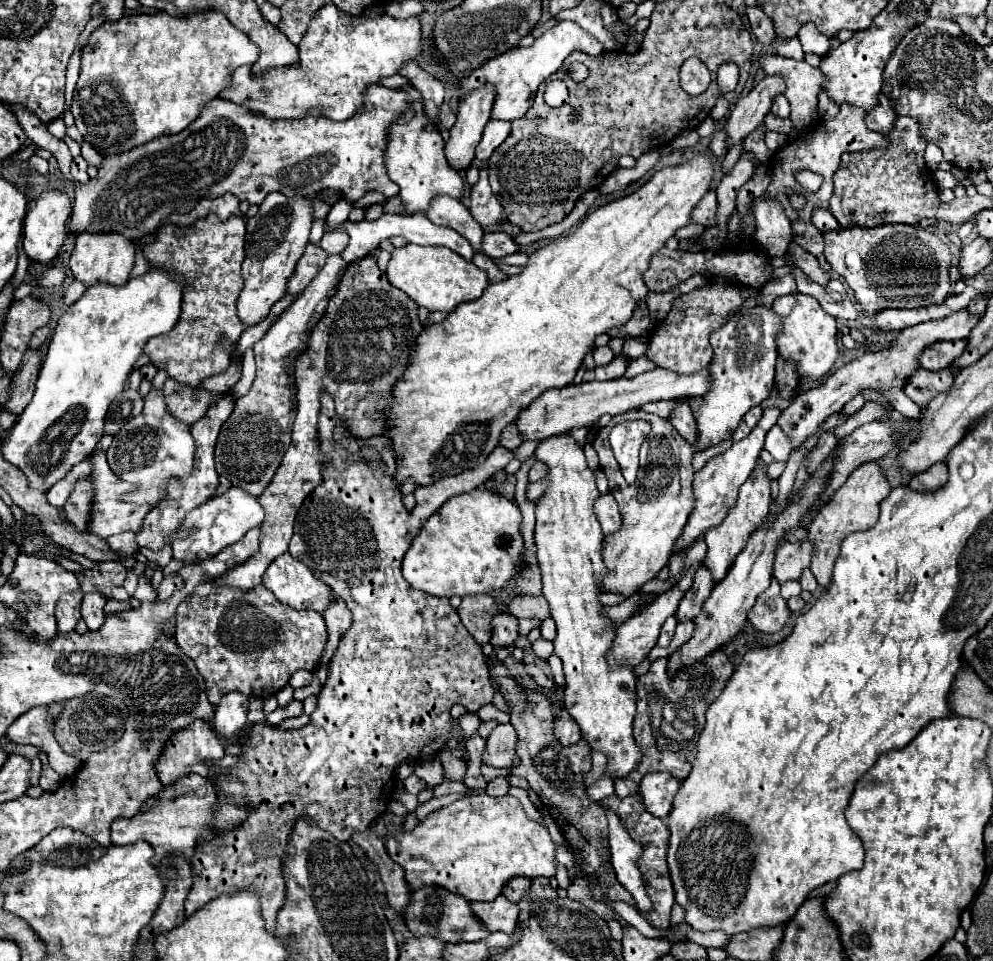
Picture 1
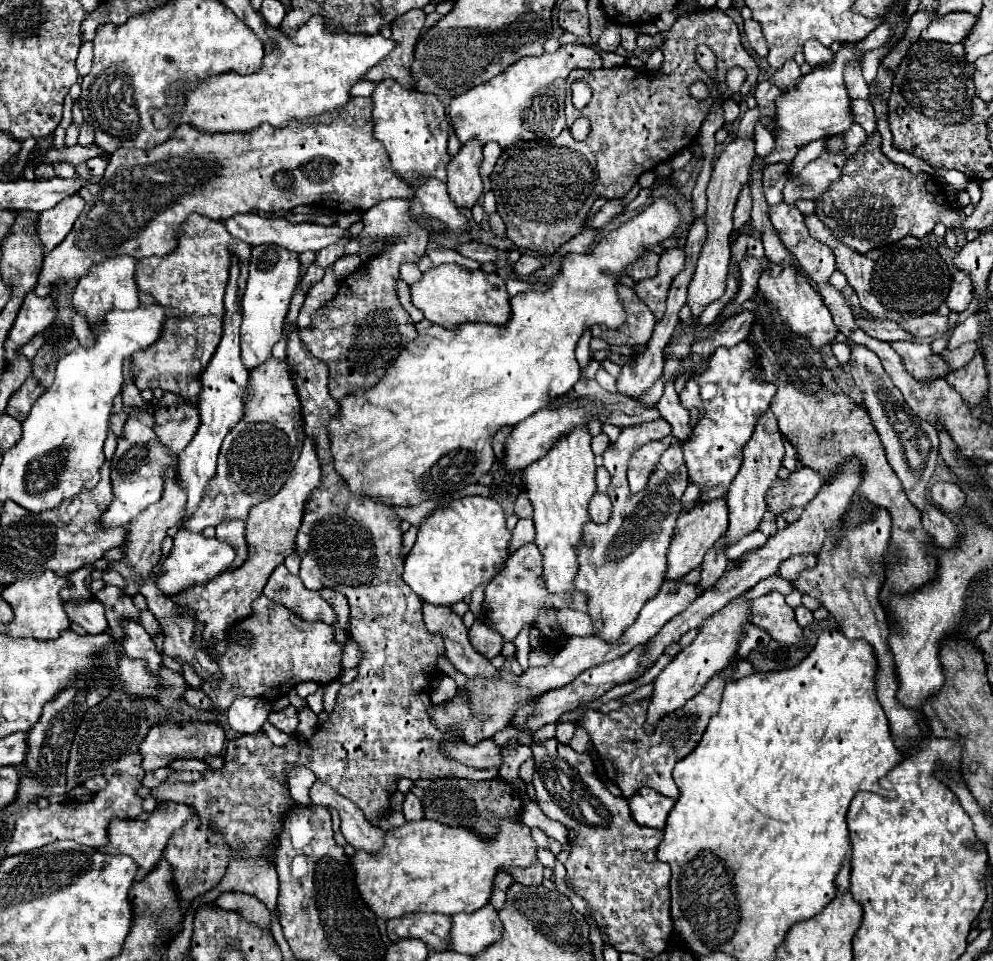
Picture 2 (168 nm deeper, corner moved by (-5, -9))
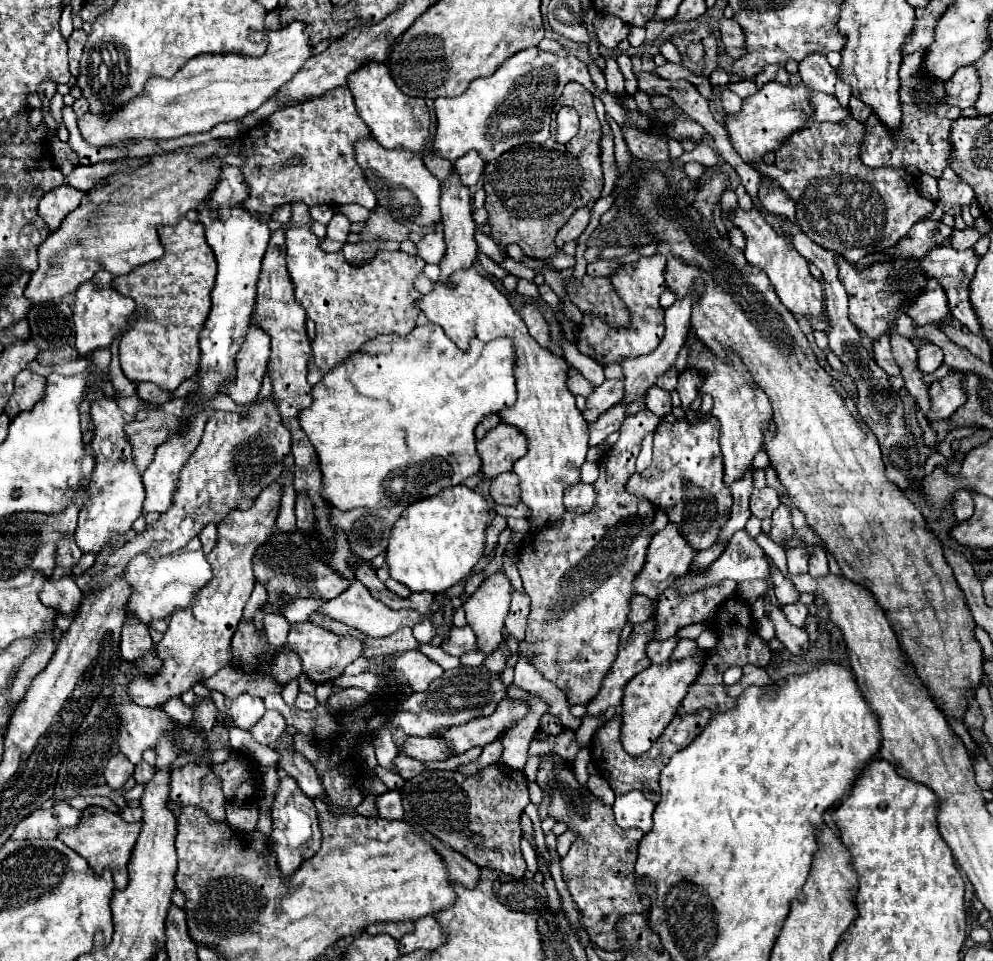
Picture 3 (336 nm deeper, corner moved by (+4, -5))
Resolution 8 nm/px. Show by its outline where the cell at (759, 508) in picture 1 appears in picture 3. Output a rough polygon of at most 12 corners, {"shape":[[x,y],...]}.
{"shape":[[694,338],[698,396],[714,398],[724,484],[750,468],[770,402],[738,358],[710,356]]}

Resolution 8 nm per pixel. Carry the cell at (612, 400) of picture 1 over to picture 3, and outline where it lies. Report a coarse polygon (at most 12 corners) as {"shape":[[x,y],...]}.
{"shape":[[498,424],[478,440],[482,474],[512,472],[526,438]]}

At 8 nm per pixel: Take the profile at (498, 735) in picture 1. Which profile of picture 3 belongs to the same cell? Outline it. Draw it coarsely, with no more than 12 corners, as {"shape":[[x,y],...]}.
{"shape":[[406,738],[402,754],[422,762],[450,758],[438,738]]}

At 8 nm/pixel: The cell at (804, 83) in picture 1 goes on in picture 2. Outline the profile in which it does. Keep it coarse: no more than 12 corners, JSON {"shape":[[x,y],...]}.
{"shape":[[789,60],[771,76],[781,90],[791,90],[801,76],[797,62]]}

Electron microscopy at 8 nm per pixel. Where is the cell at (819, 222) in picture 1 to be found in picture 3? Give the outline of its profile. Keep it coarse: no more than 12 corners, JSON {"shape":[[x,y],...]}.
{"shape":[[768,82],[724,114],[742,160],[778,150],[806,126],[804,84]]}

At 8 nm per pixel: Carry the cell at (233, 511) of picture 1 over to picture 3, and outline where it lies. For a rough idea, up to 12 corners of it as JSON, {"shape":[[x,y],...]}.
{"shape":[[204,552],[138,554],[126,616],[144,626],[184,610],[212,578]]}

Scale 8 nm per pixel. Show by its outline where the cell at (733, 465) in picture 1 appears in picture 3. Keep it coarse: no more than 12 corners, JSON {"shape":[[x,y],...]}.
{"shape":[[668,524],[646,552],[634,594],[652,600],[690,570],[694,550]]}

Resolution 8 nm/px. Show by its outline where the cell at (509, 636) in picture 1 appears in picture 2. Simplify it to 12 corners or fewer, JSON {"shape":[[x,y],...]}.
{"shape":[[481,620],[469,630],[475,650],[489,660],[499,656],[505,644],[495,630]]}

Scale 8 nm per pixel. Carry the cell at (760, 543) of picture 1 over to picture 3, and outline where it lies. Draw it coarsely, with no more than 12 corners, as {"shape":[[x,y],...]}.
{"shape":[[702,654],[652,664],[626,684],[620,742],[650,750],[678,714]]}

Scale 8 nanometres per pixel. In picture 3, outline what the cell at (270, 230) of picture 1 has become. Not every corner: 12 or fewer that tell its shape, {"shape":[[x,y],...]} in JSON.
{"shape":[[250,322],[226,386],[238,406],[256,400],[270,356],[268,334]]}

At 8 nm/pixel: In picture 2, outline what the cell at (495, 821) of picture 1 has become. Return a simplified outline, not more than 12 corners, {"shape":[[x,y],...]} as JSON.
{"shape":[[427,818],[351,858],[385,920],[477,912],[537,862],[521,818],[487,840]]}

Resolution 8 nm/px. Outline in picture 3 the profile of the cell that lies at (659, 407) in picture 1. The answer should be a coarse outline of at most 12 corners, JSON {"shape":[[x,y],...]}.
{"shape":[[568,368],[568,390],[588,396],[594,386],[576,370]]}

